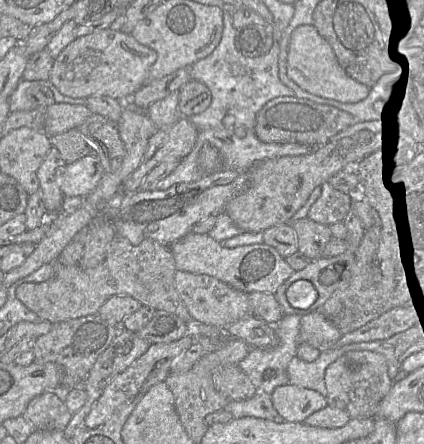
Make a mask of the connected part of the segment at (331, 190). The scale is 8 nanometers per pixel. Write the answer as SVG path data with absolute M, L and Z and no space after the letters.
M326 181L313 190L306 205L293 219L307 217L317 223L333 225L349 213L350 201L346 191L336 189Z

